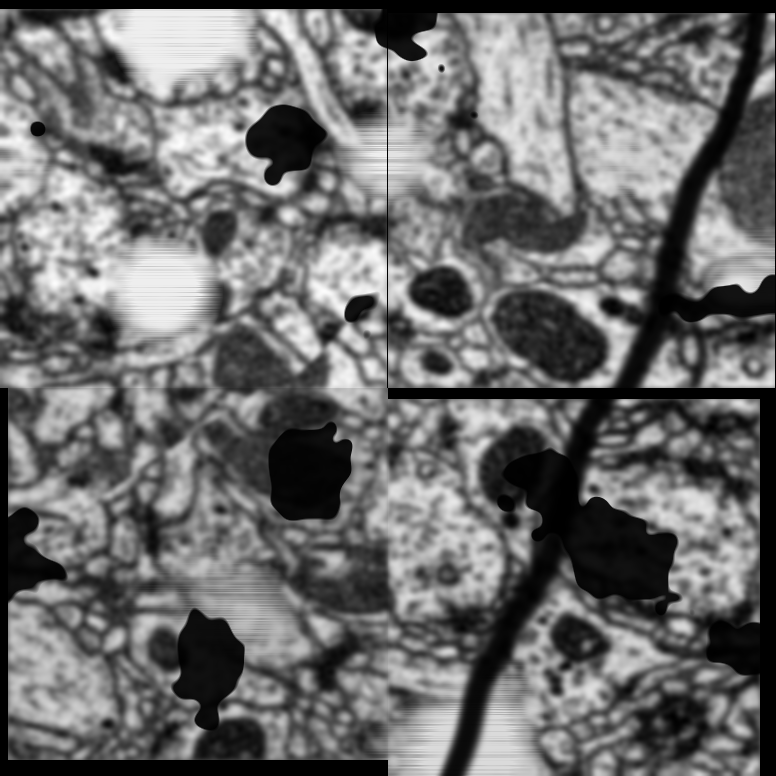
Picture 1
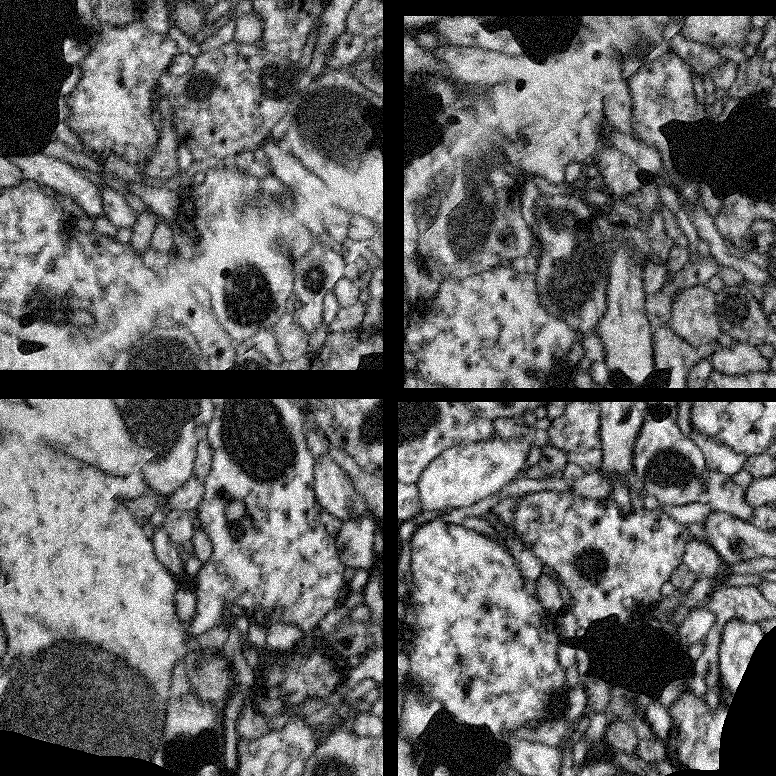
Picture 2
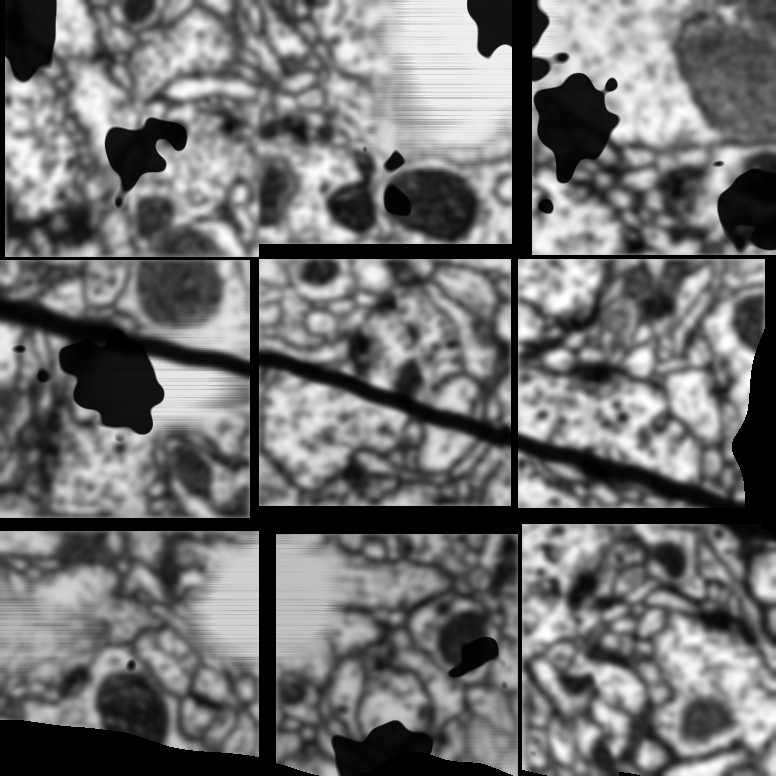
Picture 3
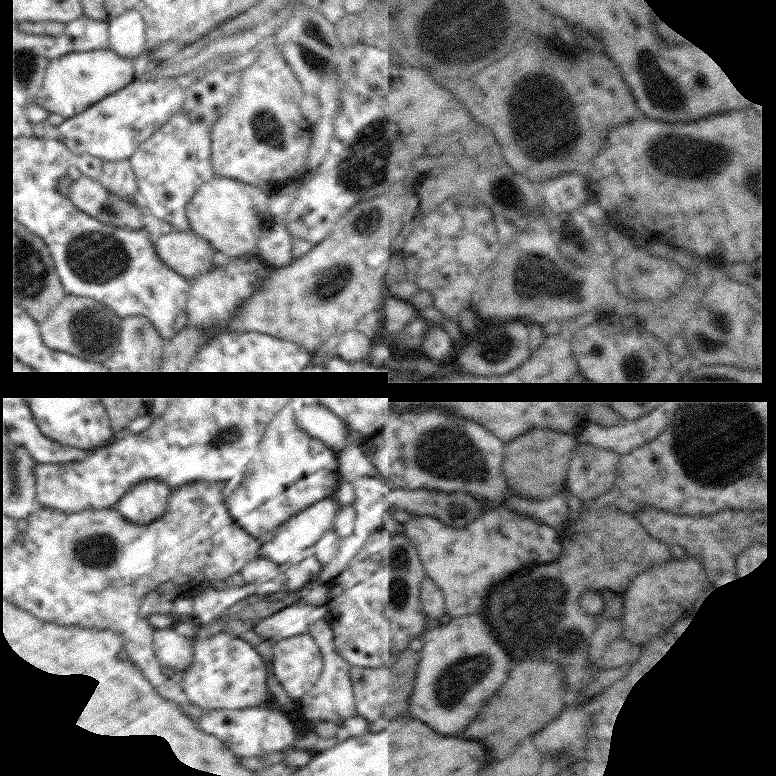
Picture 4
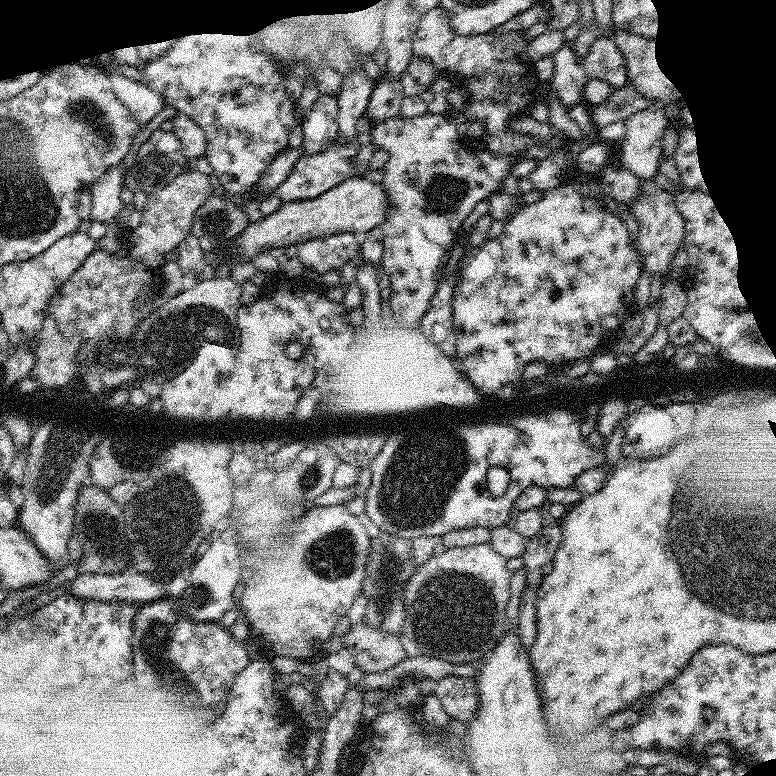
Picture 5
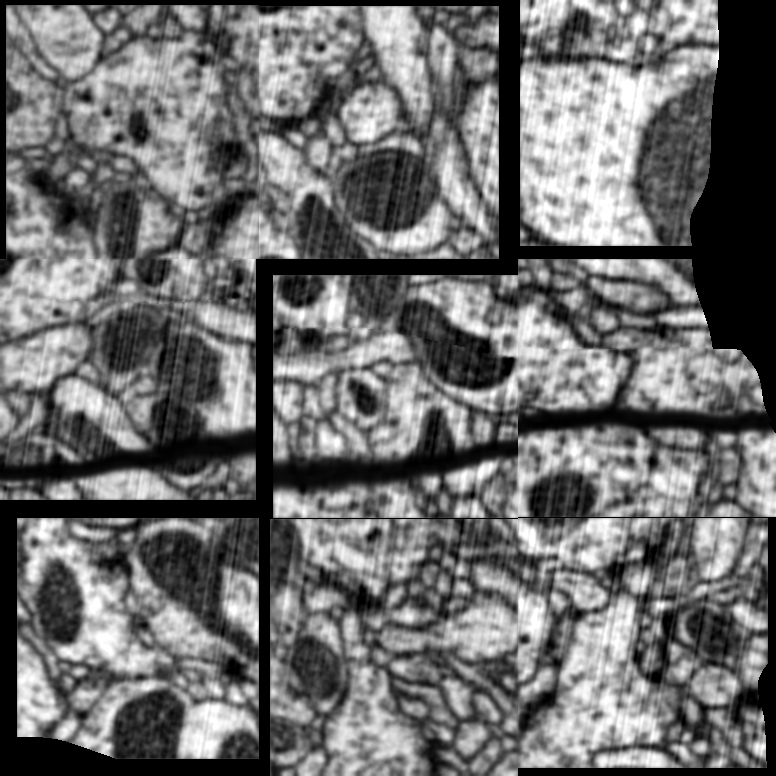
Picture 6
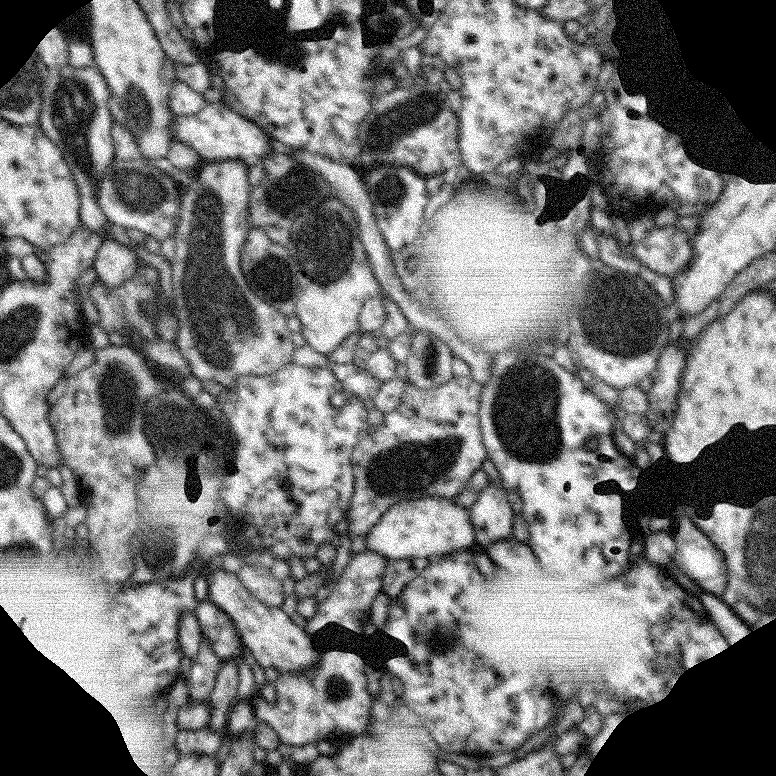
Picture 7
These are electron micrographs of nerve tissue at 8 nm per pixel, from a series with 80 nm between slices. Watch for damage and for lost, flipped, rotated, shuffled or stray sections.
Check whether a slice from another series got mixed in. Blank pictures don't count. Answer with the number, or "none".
4

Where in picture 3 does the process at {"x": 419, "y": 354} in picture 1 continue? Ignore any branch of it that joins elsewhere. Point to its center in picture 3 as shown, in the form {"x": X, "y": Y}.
{"x": 321, "y": 275}

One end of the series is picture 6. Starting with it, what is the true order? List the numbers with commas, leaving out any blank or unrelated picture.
6, 7, 5, 1, 2, 3

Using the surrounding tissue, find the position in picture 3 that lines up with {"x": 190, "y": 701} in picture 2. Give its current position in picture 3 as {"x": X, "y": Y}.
{"x": 726, "y": 172}

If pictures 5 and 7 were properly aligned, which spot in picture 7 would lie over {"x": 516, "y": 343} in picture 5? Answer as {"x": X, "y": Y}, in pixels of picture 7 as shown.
{"x": 469, "y": 610}

